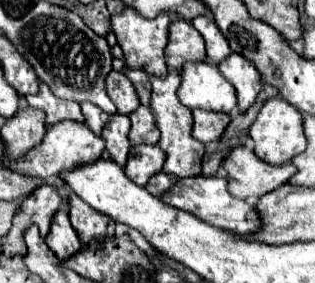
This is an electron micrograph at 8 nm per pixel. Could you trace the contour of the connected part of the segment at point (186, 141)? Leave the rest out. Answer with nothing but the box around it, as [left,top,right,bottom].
[150,73,204,177]

